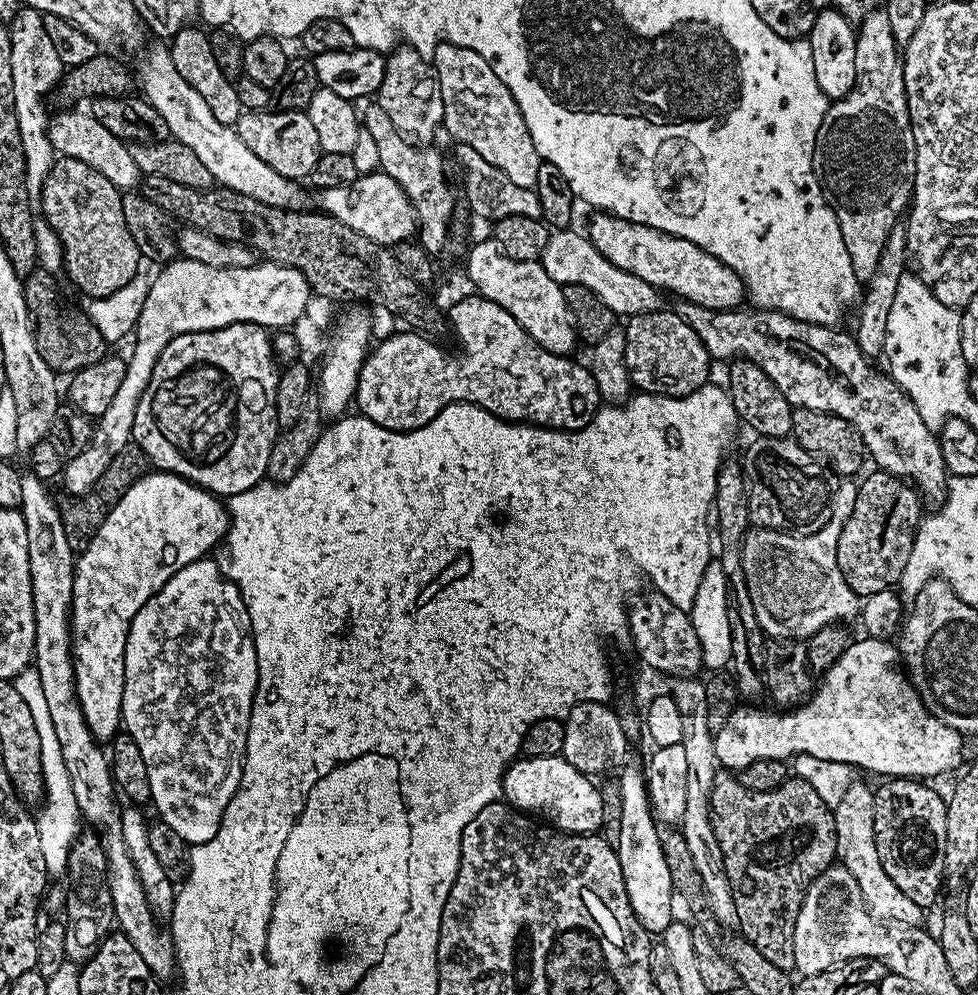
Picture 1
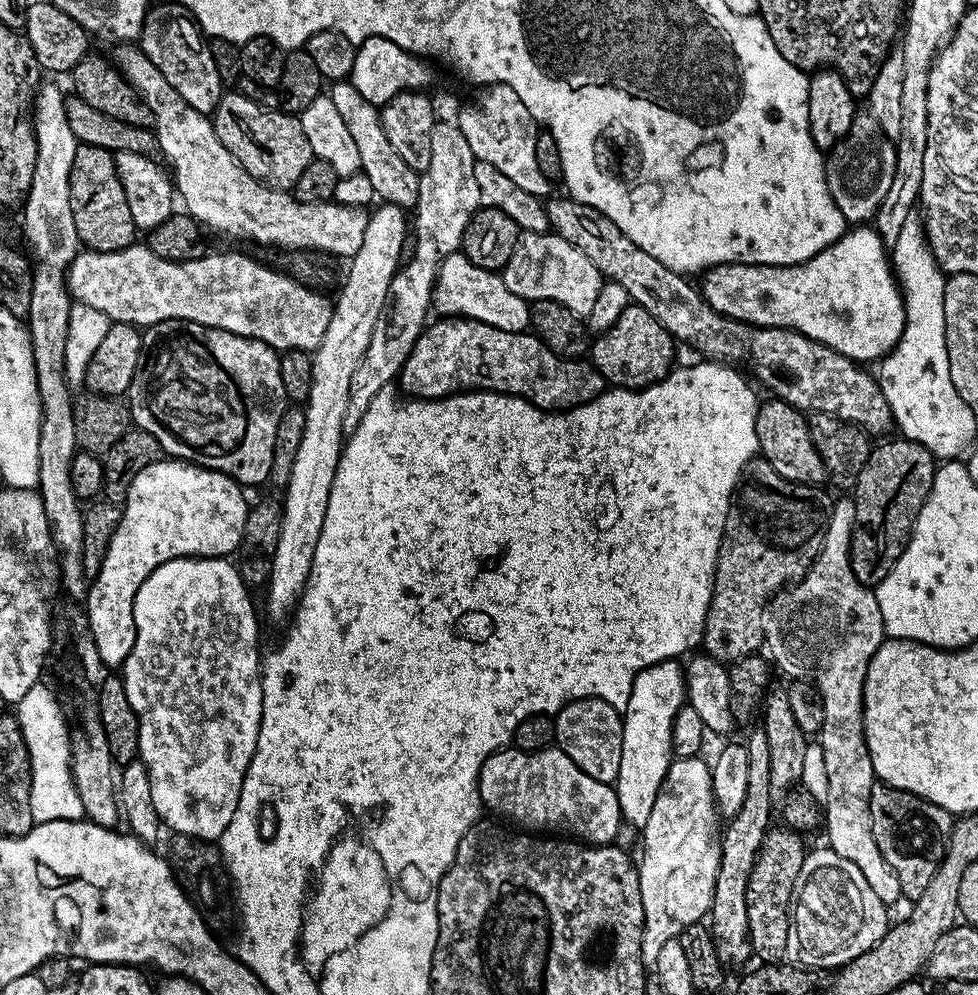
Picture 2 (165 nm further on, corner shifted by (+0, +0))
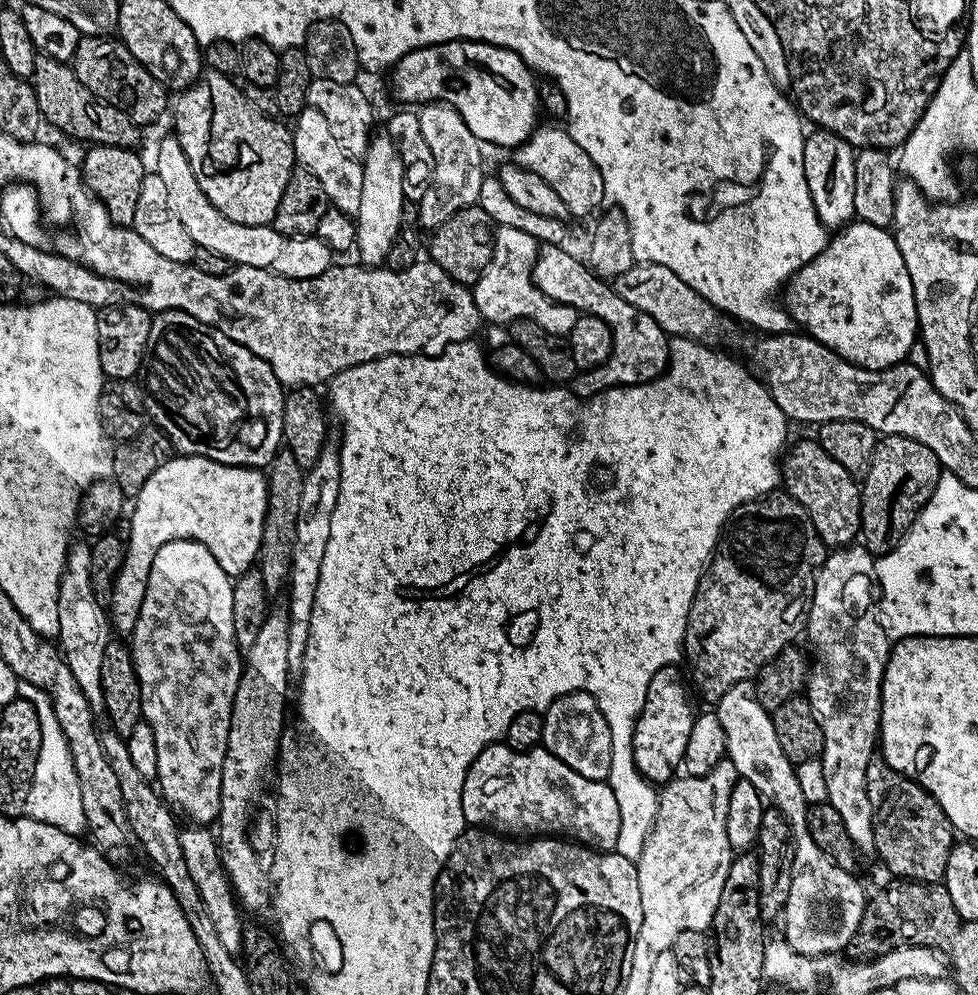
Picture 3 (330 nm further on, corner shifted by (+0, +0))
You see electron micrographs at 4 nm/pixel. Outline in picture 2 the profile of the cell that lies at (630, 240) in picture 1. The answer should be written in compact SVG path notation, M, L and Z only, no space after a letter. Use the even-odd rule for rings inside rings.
M872 226L845 231L829 248L801 264L720 264L707 269L702 279L704 299L721 316L756 328L789 328L857 362L883 360L902 338L904 294L894 275L889 249Z

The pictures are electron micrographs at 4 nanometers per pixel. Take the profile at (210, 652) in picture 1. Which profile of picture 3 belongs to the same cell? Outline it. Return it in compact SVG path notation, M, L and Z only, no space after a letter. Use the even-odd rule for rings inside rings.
M175 540L166 542L154 554L154 562L150 566L150 574L146 582L146 594L142 598L142 610L138 614L136 629L130 634L130 647L134 666L136 667L136 677L140 683L140 697L142 698L143 719L154 730L154 742L158 746L158 770L156 780L158 781L158 791L164 797L165 804L171 806L177 813L180 812L196 826L208 826L219 817L220 803L222 802L222 764L226 758L226 738L230 730L230 714L234 706L234 694L238 690L240 681L240 670L242 667L242 649L236 645L234 638L234 590L232 585L233 577L218 566L218 558L210 554L206 546L202 546L196 540Z

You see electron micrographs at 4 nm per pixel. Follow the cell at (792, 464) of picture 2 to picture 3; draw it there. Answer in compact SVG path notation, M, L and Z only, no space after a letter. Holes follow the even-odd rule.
M815 439L800 440L782 456L782 488L810 513L818 538L829 549L845 547L860 536L860 489L857 477L838 466Z

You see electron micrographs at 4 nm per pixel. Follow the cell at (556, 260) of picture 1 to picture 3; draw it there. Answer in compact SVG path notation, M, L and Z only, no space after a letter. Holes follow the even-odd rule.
M499 225L495 229L496 237L494 238L494 250L490 258L490 266L486 266L486 270L476 280L472 288L472 300L476 304L477 310L485 321L488 320L492 324L500 324L506 326L516 317L530 318L534 322L538 322L538 326L542 326L542 330L550 330L550 334L558 334L567 337L570 330L574 330L574 322L578 312L569 305L560 304L557 301L547 297L532 280L532 271L535 268L536 256L538 251L538 242L530 234L526 234L526 230L518 230L514 226Z

